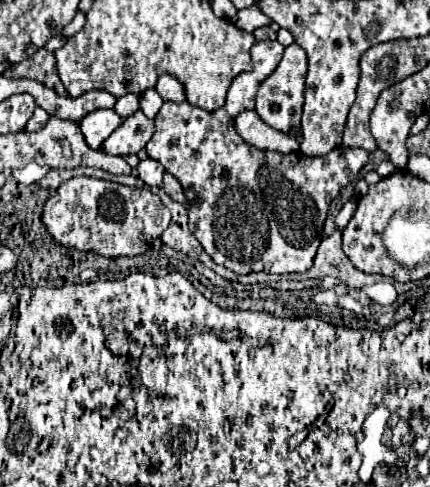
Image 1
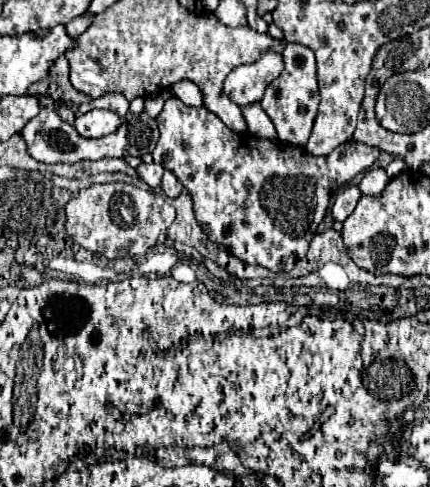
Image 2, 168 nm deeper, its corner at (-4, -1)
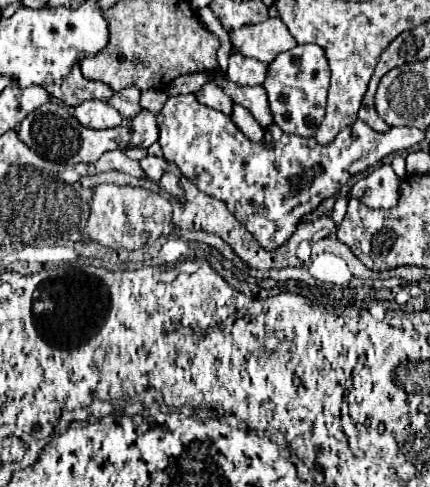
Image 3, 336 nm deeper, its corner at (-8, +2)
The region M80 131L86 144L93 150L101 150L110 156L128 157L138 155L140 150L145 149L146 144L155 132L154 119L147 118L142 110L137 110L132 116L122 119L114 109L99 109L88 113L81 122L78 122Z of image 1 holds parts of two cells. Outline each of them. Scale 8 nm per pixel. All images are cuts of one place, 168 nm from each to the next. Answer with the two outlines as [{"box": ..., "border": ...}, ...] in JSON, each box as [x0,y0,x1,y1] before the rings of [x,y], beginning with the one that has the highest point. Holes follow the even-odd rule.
[{"box":[78,109,122,150],"border":[[[99,109],[84,116],[78,126],[88,147],[101,150],[104,140],[108,139],[122,122],[122,117],[114,109]]]},{"box":[101,110,155,157],"border":[[[137,110],[132,116],[123,119],[120,126],[104,140],[101,152],[110,156],[128,157],[138,155],[155,132],[154,119],[147,118],[142,110]]]}]

